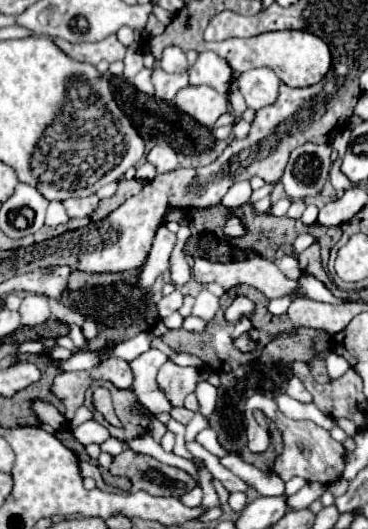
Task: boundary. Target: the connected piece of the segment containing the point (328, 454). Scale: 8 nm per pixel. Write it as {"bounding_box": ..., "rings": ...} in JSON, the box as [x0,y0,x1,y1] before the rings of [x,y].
{"bounding_box":[262,399,346,485],"rings":[[[262,399],[262,409],[266,417],[270,417],[276,427],[282,431],[282,437],[284,437],[284,451],[282,455],[276,459],[274,463],[274,473],[282,479],[282,481],[290,481],[292,477],[302,477],[306,479],[308,483],[322,483],[322,485],[330,485],[334,481],[338,481],[342,477],[342,471],[344,471],[344,457],[346,457],[346,449],[334,441],[330,437],[330,433],[318,425],[314,425],[312,421],[294,421],[294,419],[288,419],[274,403],[274,399],[266,401]]]}

